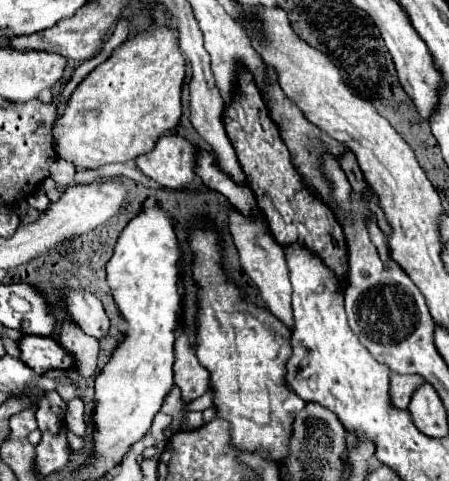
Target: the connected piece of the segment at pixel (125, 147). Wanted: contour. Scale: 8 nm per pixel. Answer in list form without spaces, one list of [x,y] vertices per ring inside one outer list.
[[[162,26],[154,32],[138,34],[124,44],[120,44],[112,56],[96,66],[72,92],[66,108],[52,128],[52,146],[56,156],[72,162],[76,168],[100,168],[114,162],[130,162],[140,154],[146,154],[154,148],[154,142],[168,130],[172,130],[180,116],[180,90],[186,74],[186,62],[178,48],[178,38],[174,30]]]

